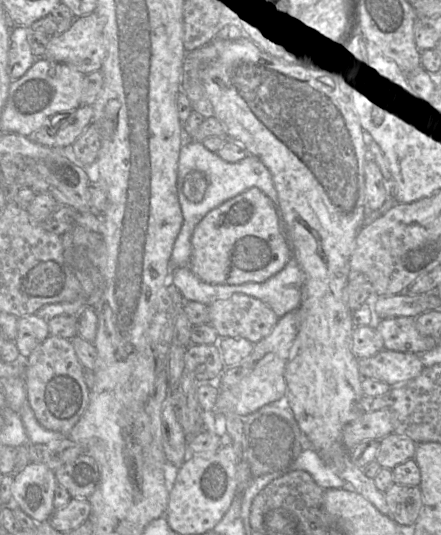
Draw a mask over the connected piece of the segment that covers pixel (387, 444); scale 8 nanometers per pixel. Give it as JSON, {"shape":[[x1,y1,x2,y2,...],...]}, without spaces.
{"shape":[[391,433,379,441,376,462,392,470,395,466,414,459,416,443,407,436]]}

